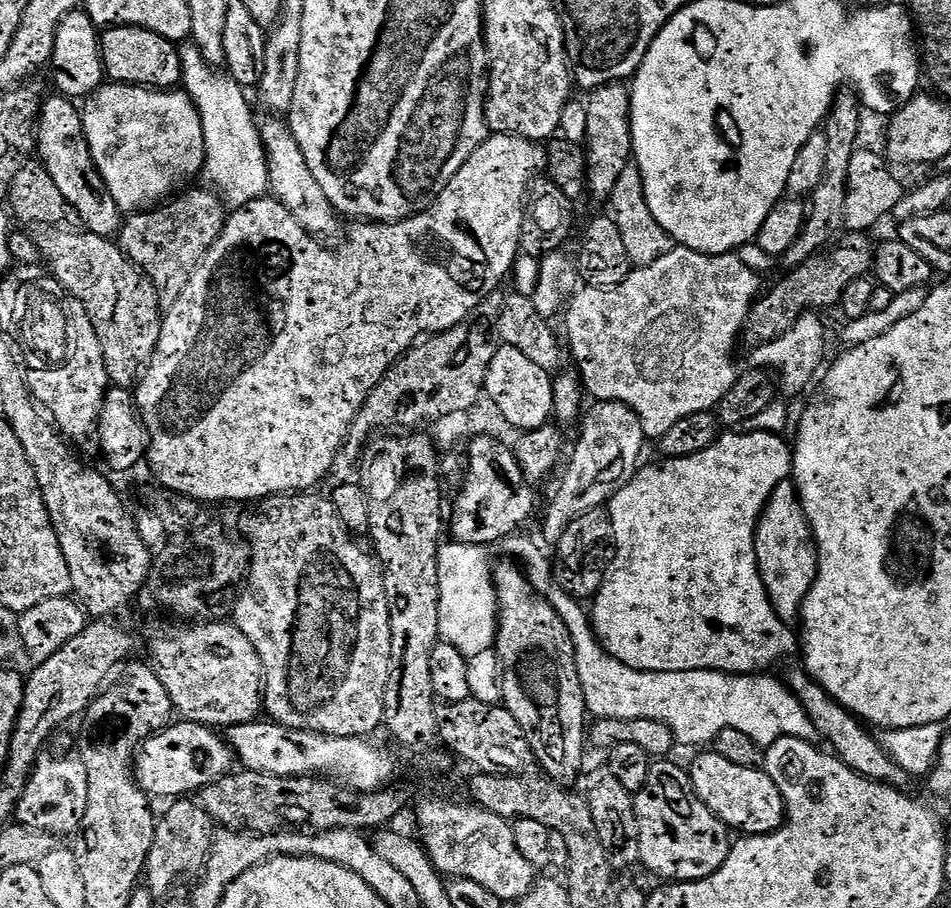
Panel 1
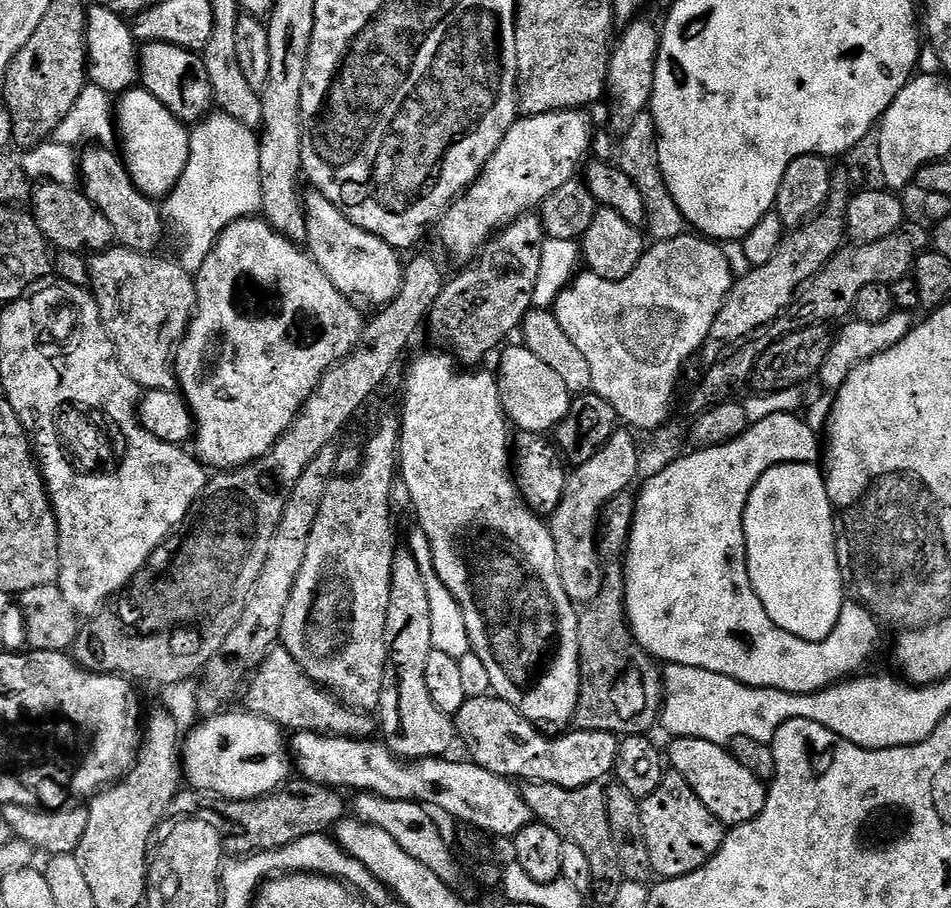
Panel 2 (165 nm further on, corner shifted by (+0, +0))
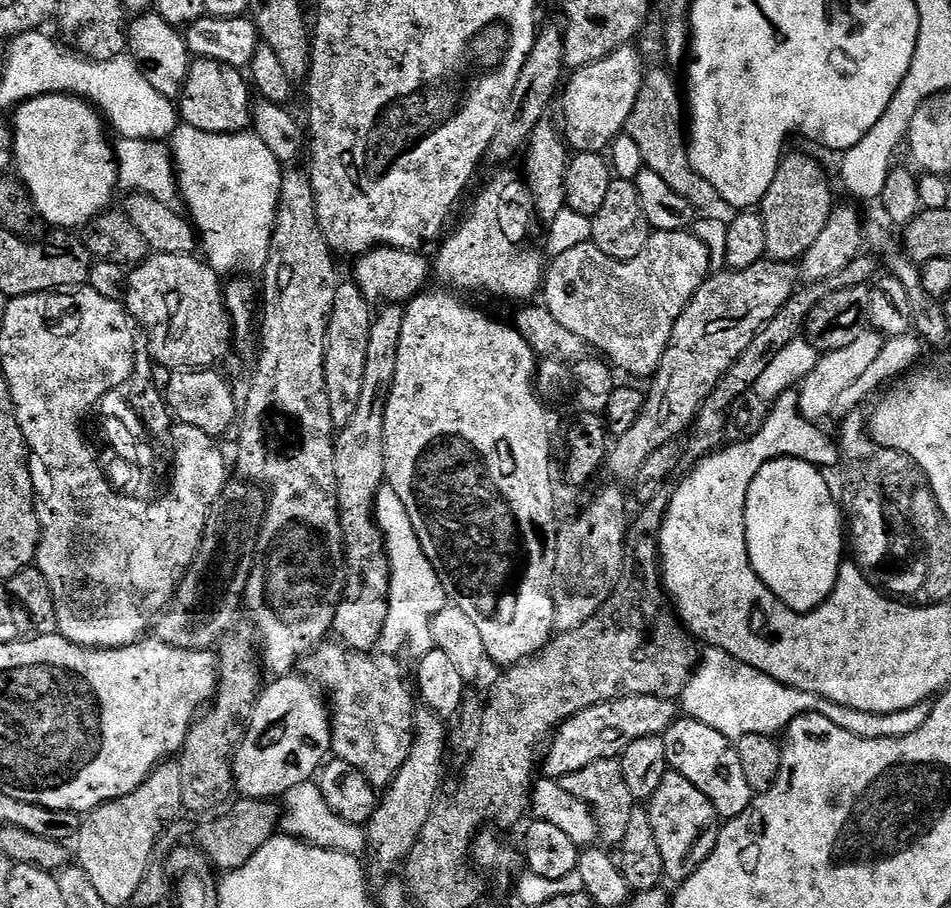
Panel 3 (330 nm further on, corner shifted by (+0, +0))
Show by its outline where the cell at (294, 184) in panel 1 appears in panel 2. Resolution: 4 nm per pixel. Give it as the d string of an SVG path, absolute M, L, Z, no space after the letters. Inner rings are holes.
M318 190L305 191L304 213L307 251L318 262L318 266L322 266L326 278L334 282L336 289L356 302L365 300L375 306L390 304L404 285L405 265L402 260L400 264L401 253L373 232L362 230L362 226L350 222L348 215Z

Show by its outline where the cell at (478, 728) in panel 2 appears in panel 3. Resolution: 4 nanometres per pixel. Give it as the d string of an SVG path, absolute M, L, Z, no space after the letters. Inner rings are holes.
M627 696L625 700L612 700L588 707L564 721L553 733L546 760L542 762L545 775L560 779L574 774L593 762L620 758L632 742L647 736L663 737L665 730L677 719L678 708L673 701L653 696Z

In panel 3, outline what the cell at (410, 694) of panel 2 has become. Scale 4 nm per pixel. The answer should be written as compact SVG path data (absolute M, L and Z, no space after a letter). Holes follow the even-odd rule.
M417 711L416 733L410 746L410 758L406 758L402 770L398 770L377 803L373 816L368 820L366 835L370 856L372 852L373 858L384 868L392 868L395 864L400 866L407 861L414 850L414 842L418 842L418 834L422 834L422 826L426 826L426 818L430 818L430 810L442 791L445 783L444 755L448 748L450 752L450 736L448 740L444 724L445 721L433 711Z

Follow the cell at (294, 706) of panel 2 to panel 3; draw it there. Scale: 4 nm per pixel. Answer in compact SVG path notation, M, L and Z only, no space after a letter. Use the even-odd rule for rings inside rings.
M332 643L321 644L302 661L303 675L323 689L326 696L328 691L332 718L331 755L354 766L375 789L387 789L398 770L402 770L406 758L410 758L418 704L412 701L411 690L390 669L371 660L371 655Z

